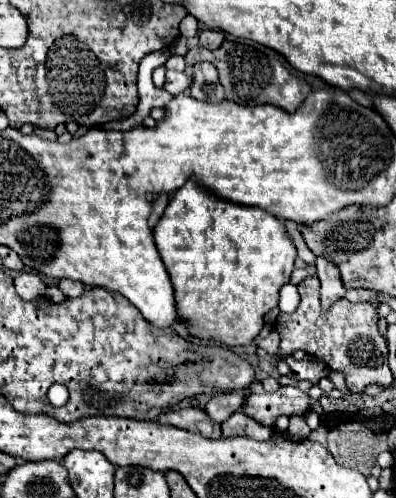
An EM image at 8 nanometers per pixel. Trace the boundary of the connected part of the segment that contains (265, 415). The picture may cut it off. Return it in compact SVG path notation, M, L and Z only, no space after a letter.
M281 386L277 392L253 392L243 404L243 412L263 426L275 426L279 416L305 416L311 398L295 386Z

